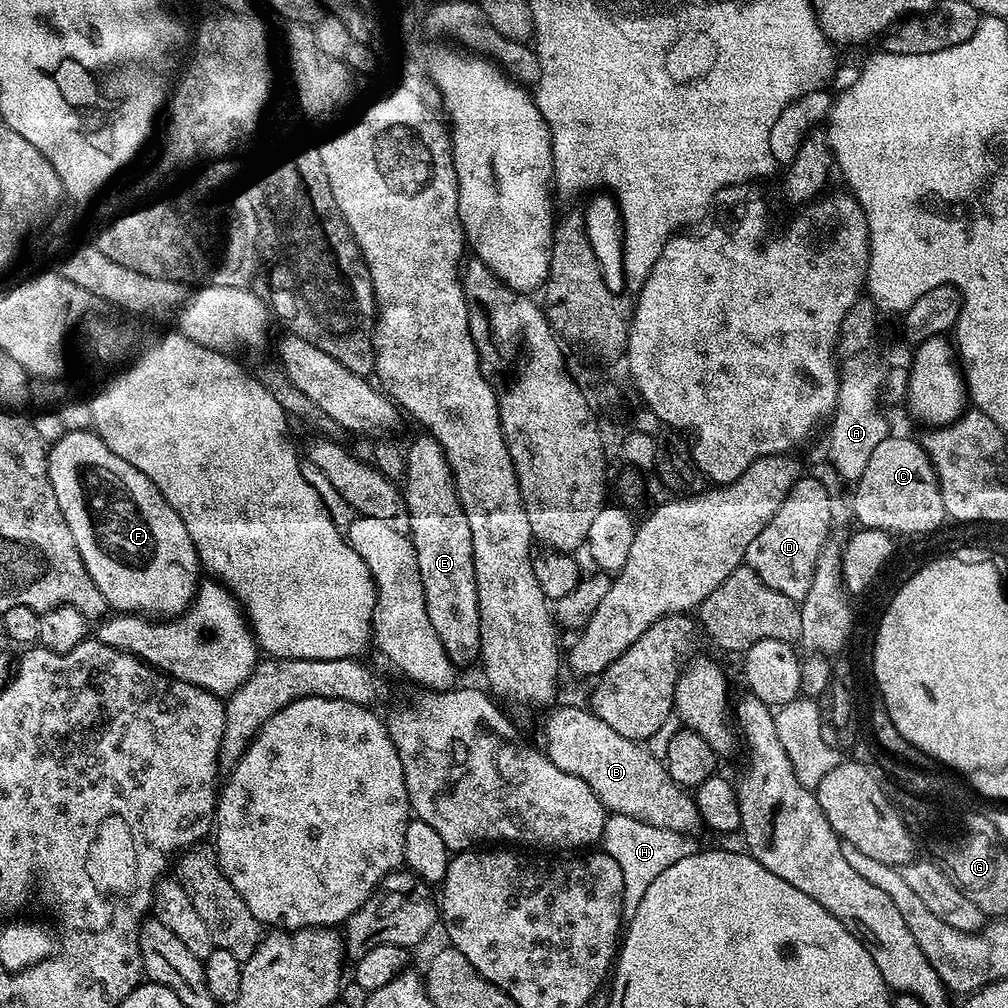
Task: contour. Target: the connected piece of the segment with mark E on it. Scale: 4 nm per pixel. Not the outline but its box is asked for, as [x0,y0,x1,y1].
[402,434,480,666]

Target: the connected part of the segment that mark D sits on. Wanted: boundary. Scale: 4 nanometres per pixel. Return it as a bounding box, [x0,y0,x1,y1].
[744,474,832,602]

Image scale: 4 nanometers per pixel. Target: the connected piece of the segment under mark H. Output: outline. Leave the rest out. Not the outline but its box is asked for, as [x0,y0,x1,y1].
[602,814,698,918]

